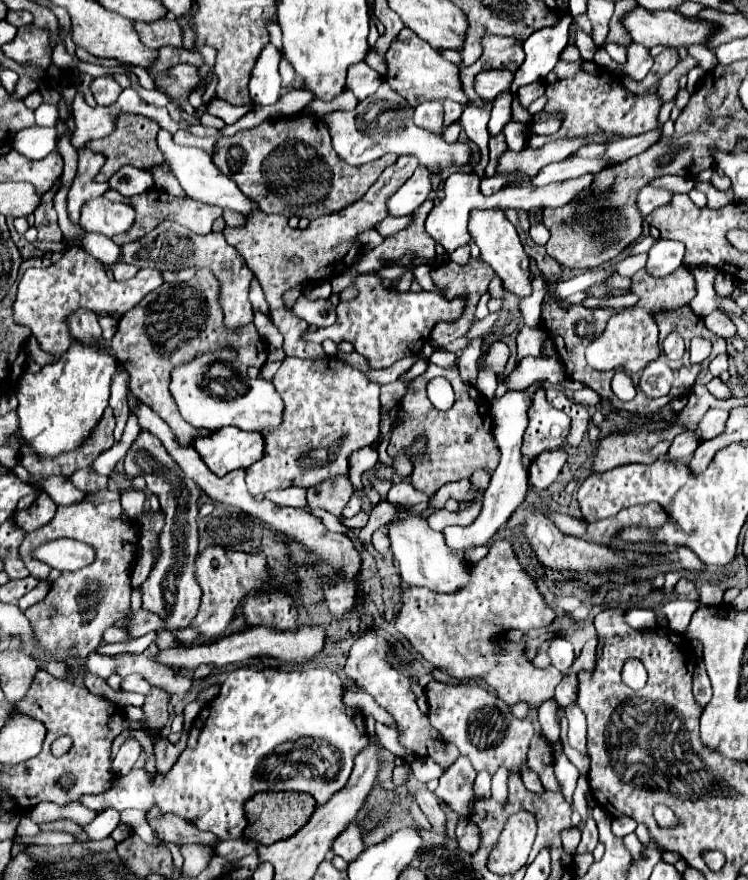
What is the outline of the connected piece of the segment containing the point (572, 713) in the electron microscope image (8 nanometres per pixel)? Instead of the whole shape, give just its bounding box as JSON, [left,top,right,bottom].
[566,702,587,752]

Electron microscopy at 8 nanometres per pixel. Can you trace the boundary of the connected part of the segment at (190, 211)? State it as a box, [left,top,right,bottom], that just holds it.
[112,194,222,246]

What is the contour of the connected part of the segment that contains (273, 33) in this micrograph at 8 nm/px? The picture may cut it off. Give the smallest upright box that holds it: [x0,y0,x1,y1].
[266,22,282,50]

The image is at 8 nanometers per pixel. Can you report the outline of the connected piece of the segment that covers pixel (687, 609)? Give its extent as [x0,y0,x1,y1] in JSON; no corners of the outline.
[662,600,698,632]

